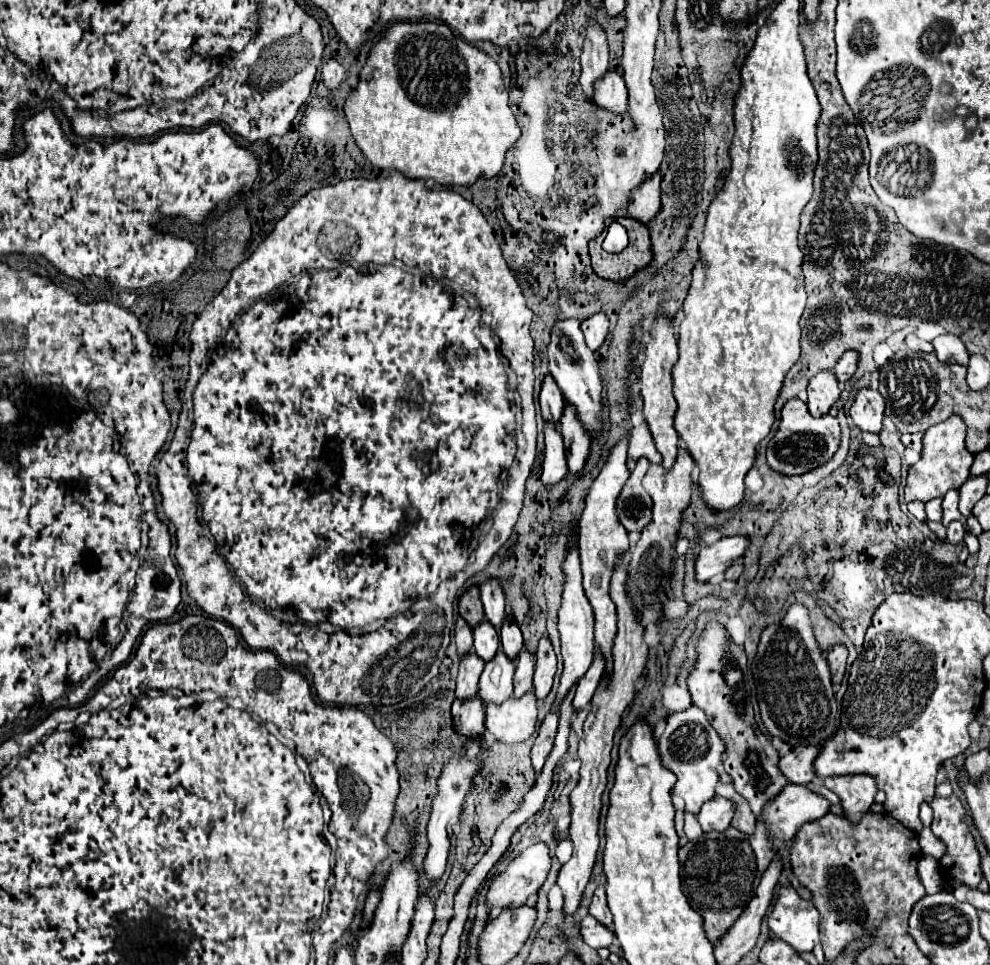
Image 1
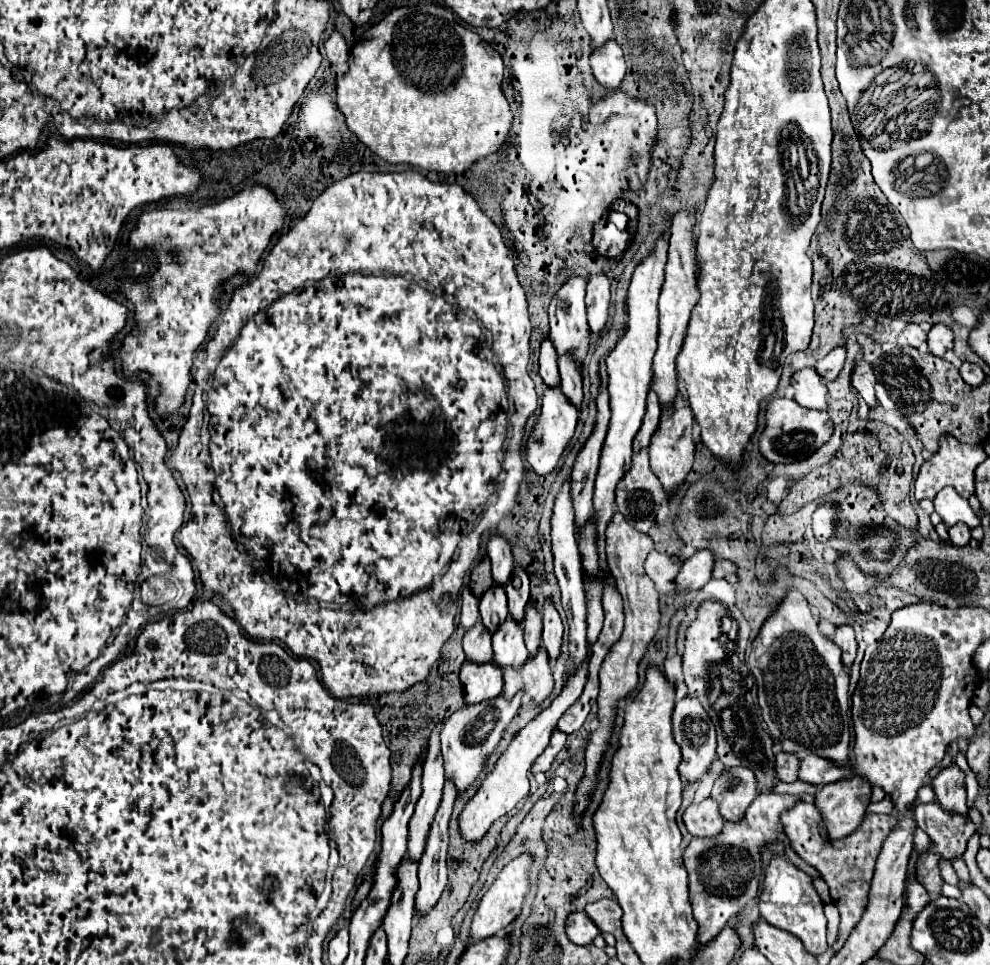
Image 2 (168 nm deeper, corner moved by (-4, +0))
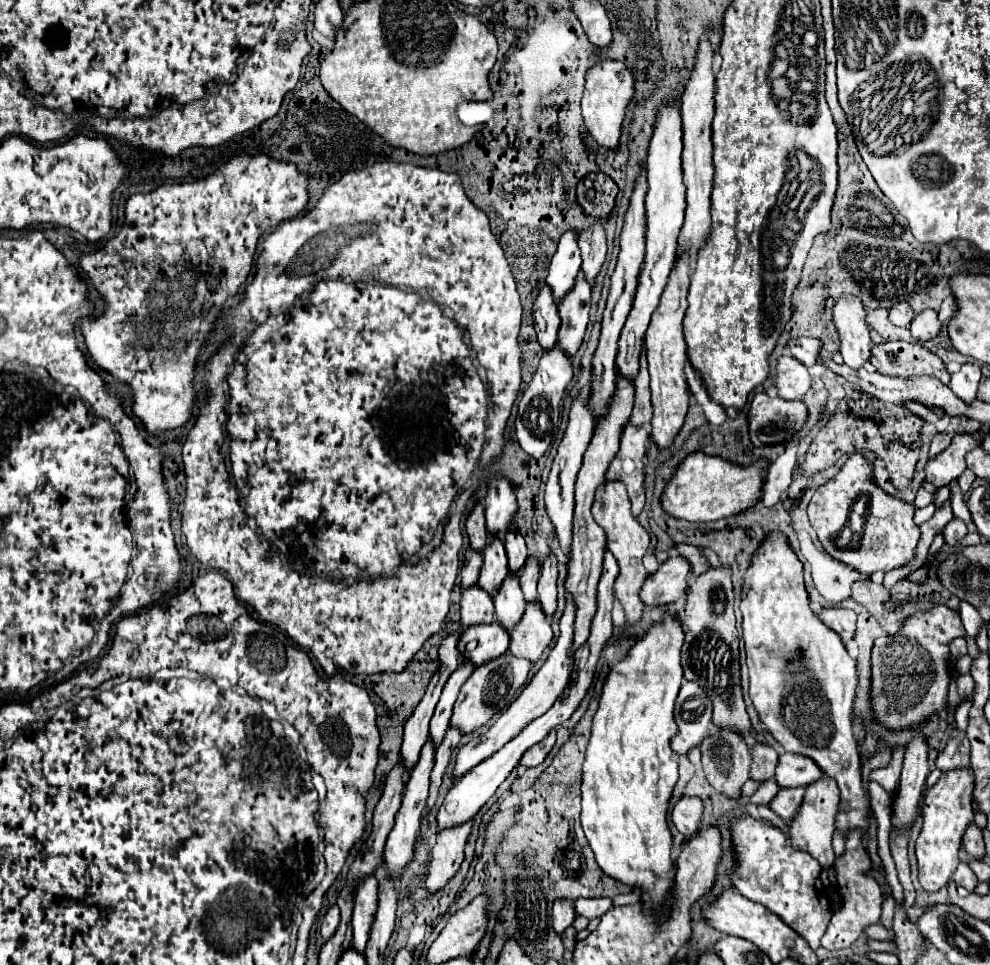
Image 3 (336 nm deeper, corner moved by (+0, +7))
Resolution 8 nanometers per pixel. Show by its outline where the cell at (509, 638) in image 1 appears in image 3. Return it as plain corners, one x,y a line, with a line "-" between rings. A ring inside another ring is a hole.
510,527
510,535
506,535
504,539
504,545
506,545
506,553
508,553
508,567
510,567
510,573
516,575
526,559
528,559
528,551
526,551
526,543
524,543
524,537
520,533
514,531
514,527

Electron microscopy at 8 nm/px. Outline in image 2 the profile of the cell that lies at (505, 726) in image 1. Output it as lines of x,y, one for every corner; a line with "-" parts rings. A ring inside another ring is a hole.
540,644
536,656
528,656
522,664
522,670
506,670
504,672
504,694
512,698
520,688
526,688
532,700
542,702
554,686
550,660
546,648

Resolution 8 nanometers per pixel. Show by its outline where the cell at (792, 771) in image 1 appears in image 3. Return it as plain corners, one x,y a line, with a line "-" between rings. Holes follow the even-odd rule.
754,745
752,751
752,767
750,767
750,777
756,781
768,781
774,777
778,765
778,753
768,747
768,745

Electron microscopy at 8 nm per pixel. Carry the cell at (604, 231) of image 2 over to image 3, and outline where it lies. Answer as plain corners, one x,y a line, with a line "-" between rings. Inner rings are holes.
604,173
586,175
576,189
576,201
588,217
608,219
618,195
618,185

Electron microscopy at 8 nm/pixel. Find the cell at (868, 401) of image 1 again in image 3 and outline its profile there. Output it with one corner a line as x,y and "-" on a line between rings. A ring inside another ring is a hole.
844,297
834,305
834,323
840,333
840,353
852,369
862,369
870,361
870,333
866,311
856,297

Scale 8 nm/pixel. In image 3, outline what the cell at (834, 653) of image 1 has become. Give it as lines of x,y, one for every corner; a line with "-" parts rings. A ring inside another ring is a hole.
822,609
818,613
820,621
826,623
832,631
836,631
842,643
848,643
854,637
856,629
856,613
848,609

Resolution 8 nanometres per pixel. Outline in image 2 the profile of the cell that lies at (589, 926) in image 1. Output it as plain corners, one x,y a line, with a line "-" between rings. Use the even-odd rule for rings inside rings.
572,912
566,918
566,936
570,938
570,942
586,946
594,940
596,934
600,934
600,930
584,912

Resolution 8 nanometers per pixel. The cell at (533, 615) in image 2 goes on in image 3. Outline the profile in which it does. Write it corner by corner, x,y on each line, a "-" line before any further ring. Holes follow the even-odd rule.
528,559
526,561
526,567
522,567
522,571
520,571
520,587
524,591
526,603
538,601
536,599
536,583
538,583
538,577
540,577
538,563
534,559

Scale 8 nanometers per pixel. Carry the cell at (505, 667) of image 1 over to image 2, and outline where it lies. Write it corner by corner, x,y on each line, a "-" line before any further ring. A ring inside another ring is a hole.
508,616
506,622
502,622
502,626
498,626
498,630
494,632
492,646
494,646
494,658
492,660
502,670
506,670
508,666
514,666
516,670
520,670
524,660
528,658
522,622
514,622
514,618

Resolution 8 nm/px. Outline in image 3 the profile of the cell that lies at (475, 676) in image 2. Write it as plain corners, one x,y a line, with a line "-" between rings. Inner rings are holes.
490,623
486,627
470,627
464,629
458,641
460,657
474,667
482,667
498,657
502,657
508,649
510,637
506,631
498,627
498,623

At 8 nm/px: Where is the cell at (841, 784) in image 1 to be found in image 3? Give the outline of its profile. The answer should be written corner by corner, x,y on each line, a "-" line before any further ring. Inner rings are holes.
822,777
810,785
806,785
806,795
802,801
802,807
798,815
788,823
790,827
790,841
794,849
808,851
824,869
830,869
834,863
834,851
832,851
832,833
836,831
836,815
840,807
840,795
838,785
832,777

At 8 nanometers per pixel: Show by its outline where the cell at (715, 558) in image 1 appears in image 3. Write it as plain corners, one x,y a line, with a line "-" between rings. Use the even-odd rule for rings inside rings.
682,555
670,557
666,563
660,565
656,573
652,573
646,579
640,591
640,599
646,605
666,605
678,601
686,597
690,575
692,575
690,563
686,563

